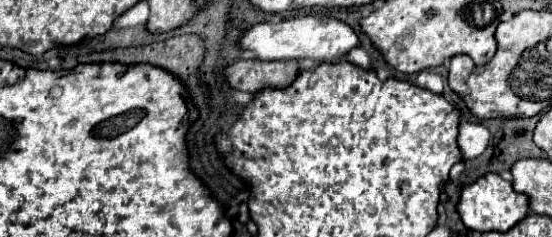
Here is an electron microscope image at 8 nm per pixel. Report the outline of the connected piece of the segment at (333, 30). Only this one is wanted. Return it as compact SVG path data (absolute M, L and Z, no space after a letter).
M301 16L283 20L279 24L255 24L249 32L245 32L239 40L245 50L253 50L259 60L301 60L313 58L319 62L333 62L345 58L353 48L359 46L359 36L349 24L335 18L319 18L319 16Z

